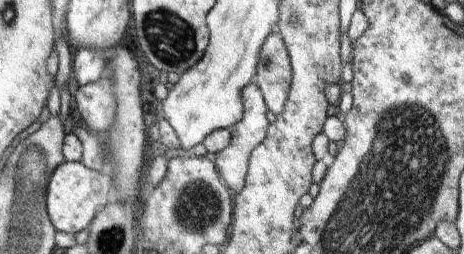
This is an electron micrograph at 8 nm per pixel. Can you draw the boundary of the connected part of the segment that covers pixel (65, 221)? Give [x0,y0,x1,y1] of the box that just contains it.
[47,162,112,235]

